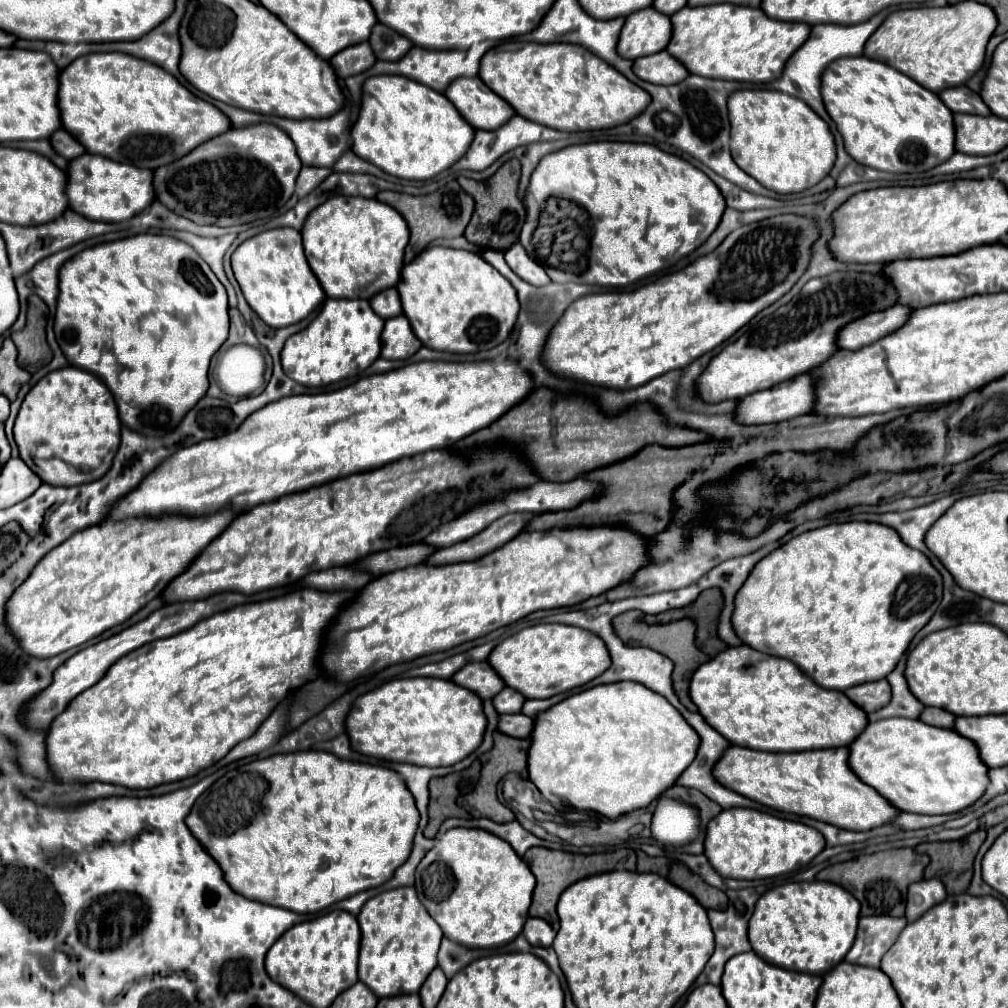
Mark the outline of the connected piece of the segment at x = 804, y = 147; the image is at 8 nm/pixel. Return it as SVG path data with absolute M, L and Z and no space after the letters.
M741 89L729 97L733 161L775 193L799 193L823 181L835 163L829 125L805 101L773 89Z

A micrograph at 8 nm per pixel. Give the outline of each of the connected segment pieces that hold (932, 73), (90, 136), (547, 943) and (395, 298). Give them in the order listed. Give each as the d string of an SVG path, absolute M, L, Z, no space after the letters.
M963 1L947 7L919 7L891 13L869 37L865 57L887 63L925 89L941 93L949 87L965 85L983 65L985 47L997 27L997 17L989 5Z
M89 53L65 67L59 75L59 109L63 127L73 133L73 137L77 137L89 153L97 153L113 161L133 161L133 165L147 169L169 165L191 153L201 143L219 137L233 127L231 119L223 111L193 95L171 73L165 73L159 65L125 53Z
M535 917L527 919L523 927L523 935L531 945L537 945L537 947L551 947L555 939L555 931L551 929L551 925L545 919L535 919Z
M385 289L381 293L377 293L377 297L371 297L369 303L373 305L373 311L383 317L383 319L391 319L403 313L401 309L401 297L397 293L397 289Z

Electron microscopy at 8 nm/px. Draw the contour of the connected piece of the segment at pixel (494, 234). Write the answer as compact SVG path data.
M509 159L499 171L487 179L487 181L473 181L459 177L459 185L475 199L475 211L473 217L465 229L467 241L483 247L483 249L497 249L505 251L513 245L513 239L519 235L523 219L525 219L525 209L523 203L517 197L517 187L519 187L519 177L521 177L521 165L517 159Z

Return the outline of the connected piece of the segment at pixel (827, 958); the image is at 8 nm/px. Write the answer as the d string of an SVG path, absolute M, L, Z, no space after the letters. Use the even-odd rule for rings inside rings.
M827 881L787 883L767 891L757 901L749 921L749 941L753 951L771 965L825 975L839 965L851 949L857 919L857 899L839 885Z

